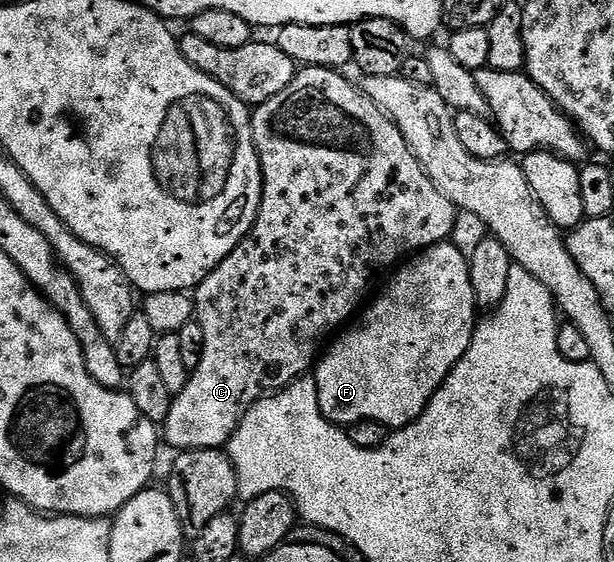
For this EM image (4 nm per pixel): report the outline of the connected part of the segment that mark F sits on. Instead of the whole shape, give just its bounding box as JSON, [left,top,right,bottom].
[314,245,477,431]

